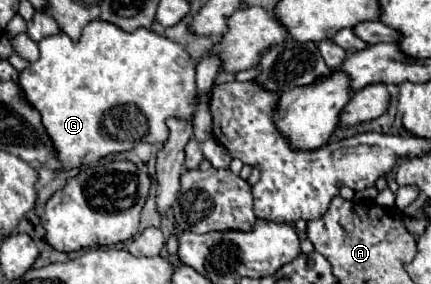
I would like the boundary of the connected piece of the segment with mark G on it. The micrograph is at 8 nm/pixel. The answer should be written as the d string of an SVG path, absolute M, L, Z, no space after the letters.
M90 21L84 31L82 31L82 37L78 43L72 43L68 35L64 33L56 33L56 35L50 35L46 39L42 39L38 43L40 47L40 59L30 63L30 67L26 67L24 71L20 71L18 75L18 83L26 95L26 99L40 111L42 115L42 123L48 131L48 135L52 137L54 141L54 147L56 147L56 153L58 153L58 159L64 163L64 169L70 169L70 167L80 167L80 165L88 165L88 163L94 163L110 153L120 153L120 151L128 151L128 149L134 149L138 143L146 141L146 143L164 143L168 139L168 127L166 127L166 119L168 117L180 117L180 119L188 119L192 117L192 113L196 111L196 83L194 83L194 63L190 59L190 55L184 51L184 47L180 47L178 43L170 41L168 37L162 37L158 33L154 33L152 29L138 29L134 33L128 33L124 29L120 29L118 25L114 23L108 23L108 21Z

